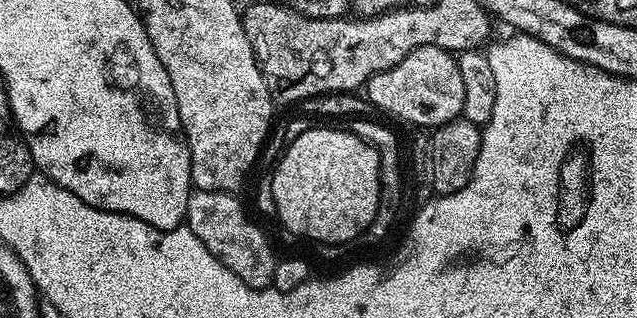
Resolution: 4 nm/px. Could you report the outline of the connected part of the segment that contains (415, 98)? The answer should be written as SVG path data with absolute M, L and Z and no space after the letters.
M419 46L403 62L369 77L367 99L378 113L386 112L409 124L422 124L425 130L436 129L448 120L458 119L463 110L463 74L459 74L457 61L454 53L439 46Z

